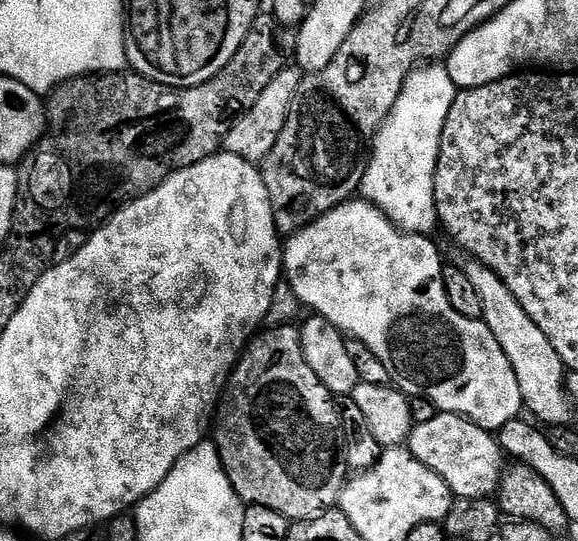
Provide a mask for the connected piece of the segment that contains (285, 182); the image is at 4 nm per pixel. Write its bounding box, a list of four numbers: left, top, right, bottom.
[264,31,377,214]

